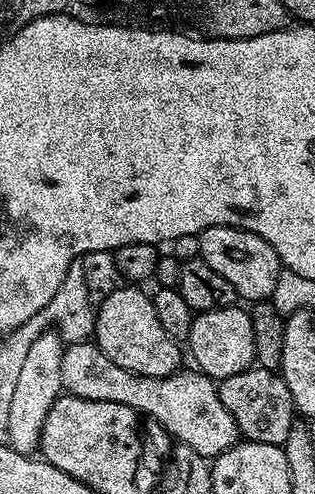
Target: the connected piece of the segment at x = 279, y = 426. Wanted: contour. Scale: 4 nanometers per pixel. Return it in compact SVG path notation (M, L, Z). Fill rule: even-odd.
M250 367L239 371L239 375L227 375L227 379L219 382L217 390L223 407L231 411L231 419L235 419L237 432L244 440L282 447L287 443L287 435L291 435L291 427L295 424L295 406L280 372Z

